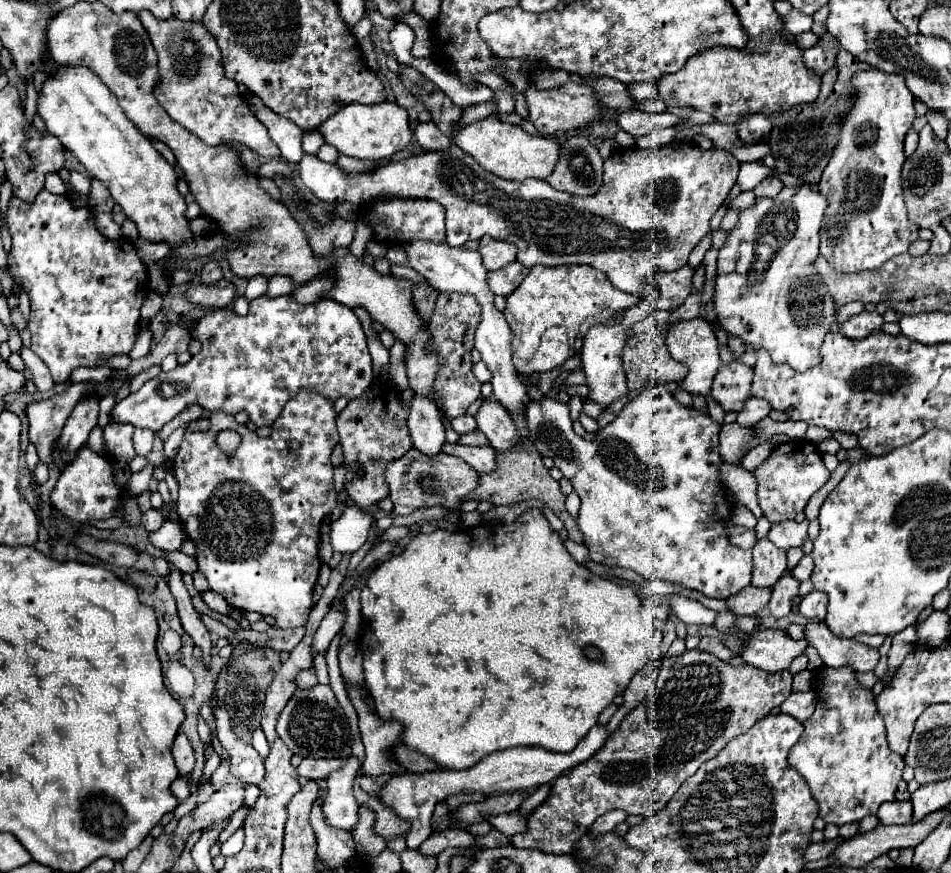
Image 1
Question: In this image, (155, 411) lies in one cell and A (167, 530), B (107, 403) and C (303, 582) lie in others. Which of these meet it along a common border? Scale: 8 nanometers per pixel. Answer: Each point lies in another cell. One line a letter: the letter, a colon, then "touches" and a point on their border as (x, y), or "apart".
A: apart
B: touches (110, 411)
C: touches (298, 393)

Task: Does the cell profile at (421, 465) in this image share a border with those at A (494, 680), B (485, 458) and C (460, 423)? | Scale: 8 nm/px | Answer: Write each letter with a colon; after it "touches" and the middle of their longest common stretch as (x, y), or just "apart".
A: touches (473, 527)
B: touches (461, 459)
C: apart

